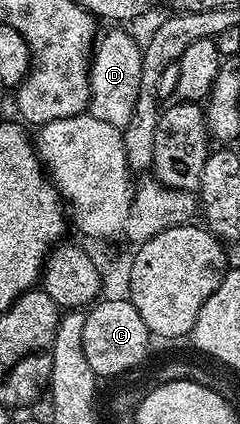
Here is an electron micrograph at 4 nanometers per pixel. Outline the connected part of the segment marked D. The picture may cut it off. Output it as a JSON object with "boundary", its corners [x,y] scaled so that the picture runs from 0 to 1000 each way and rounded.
{"boundary":[[[458,66],[442,83],[404,92],[375,142],[375,248],[367,264],[417,283],[496,302],[550,283],[550,255],[567,255],[567,217],[583,208],[583,151],[592,149],[592,108],[525,66]]]}

